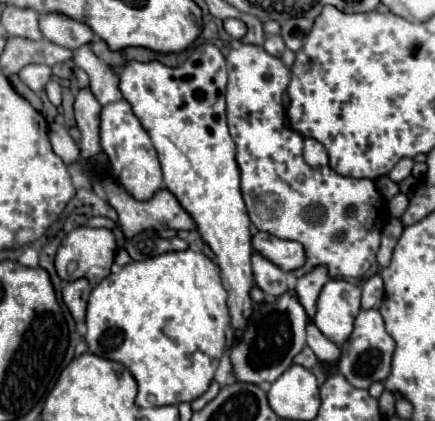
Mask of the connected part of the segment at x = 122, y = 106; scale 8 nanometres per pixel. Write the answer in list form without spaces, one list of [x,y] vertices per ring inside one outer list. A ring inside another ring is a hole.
[[[126,99],[104,105],[100,115],[100,151],[108,157],[108,167],[98,169],[88,163],[82,163],[82,173],[90,177],[90,183],[104,179],[104,175],[112,175],[116,183],[120,183],[134,199],[148,201],[162,187],[162,171],[158,163],[156,149],[150,141],[148,131],[142,127],[140,119],[136,119],[132,105]]]

